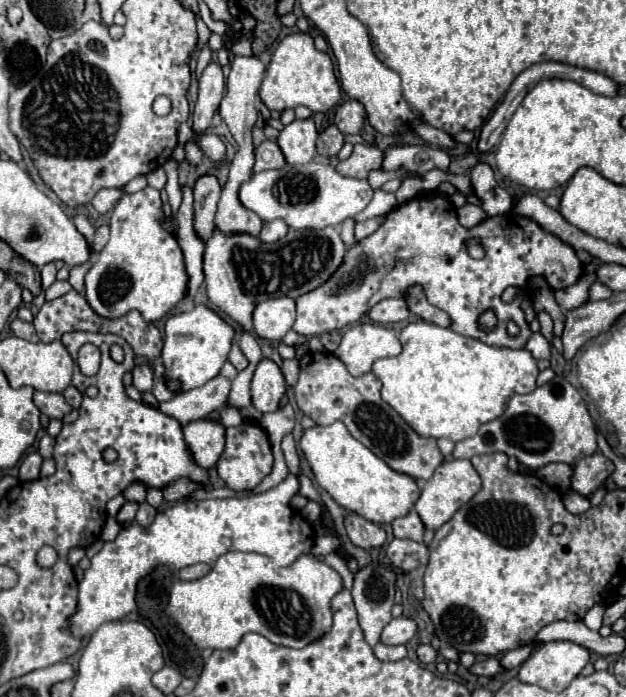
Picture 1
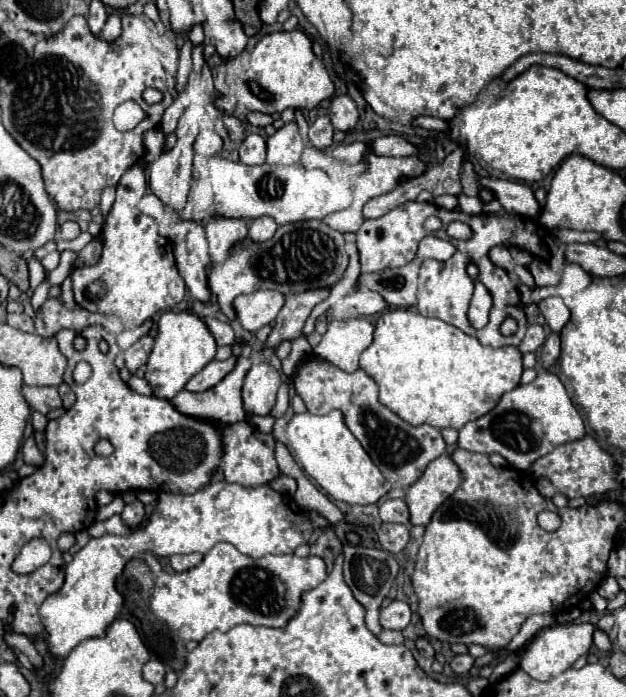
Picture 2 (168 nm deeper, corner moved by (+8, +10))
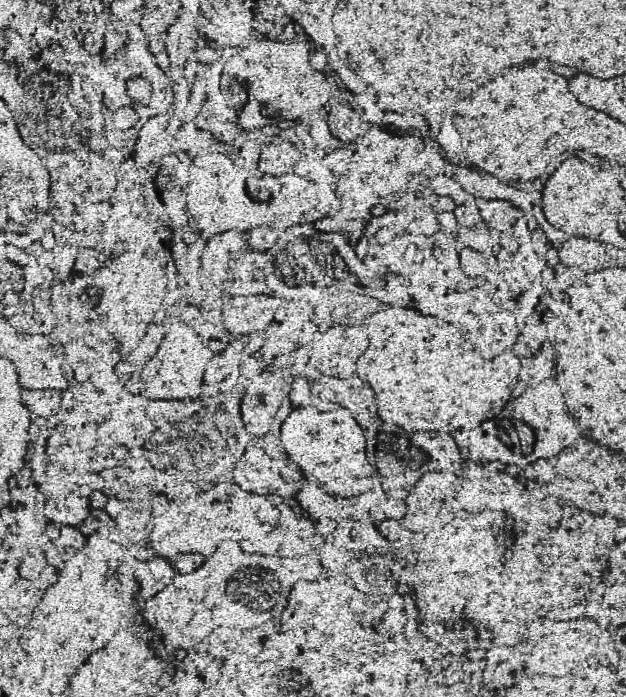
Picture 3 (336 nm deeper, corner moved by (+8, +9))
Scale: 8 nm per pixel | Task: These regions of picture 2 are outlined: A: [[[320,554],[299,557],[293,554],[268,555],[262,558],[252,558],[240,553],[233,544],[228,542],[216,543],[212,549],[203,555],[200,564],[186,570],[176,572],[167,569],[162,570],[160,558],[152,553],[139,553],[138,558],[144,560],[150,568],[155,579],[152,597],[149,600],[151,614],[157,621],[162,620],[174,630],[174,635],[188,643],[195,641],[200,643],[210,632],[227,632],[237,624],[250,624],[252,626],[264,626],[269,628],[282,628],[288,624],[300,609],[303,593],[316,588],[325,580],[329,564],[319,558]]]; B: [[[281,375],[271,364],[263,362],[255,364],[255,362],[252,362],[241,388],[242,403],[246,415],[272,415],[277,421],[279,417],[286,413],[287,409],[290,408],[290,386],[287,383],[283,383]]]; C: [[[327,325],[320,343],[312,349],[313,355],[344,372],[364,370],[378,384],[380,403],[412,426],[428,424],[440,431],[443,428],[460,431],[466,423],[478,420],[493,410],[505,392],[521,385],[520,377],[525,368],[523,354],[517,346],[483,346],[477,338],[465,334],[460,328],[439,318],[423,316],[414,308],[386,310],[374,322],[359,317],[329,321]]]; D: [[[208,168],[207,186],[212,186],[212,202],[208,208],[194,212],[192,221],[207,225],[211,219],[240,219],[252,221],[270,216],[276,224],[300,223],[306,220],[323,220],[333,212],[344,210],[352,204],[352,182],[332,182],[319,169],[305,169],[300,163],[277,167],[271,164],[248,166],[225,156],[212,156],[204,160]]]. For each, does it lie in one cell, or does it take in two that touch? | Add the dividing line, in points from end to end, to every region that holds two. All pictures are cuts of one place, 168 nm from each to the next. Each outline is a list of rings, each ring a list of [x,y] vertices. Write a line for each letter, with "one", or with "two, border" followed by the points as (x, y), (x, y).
A: one
B: two, border (282, 382), (277, 389), (276, 399), (270, 411), (271, 414)
C: two, border (374, 322), (372, 341), (358, 358), (359, 368)
D: one

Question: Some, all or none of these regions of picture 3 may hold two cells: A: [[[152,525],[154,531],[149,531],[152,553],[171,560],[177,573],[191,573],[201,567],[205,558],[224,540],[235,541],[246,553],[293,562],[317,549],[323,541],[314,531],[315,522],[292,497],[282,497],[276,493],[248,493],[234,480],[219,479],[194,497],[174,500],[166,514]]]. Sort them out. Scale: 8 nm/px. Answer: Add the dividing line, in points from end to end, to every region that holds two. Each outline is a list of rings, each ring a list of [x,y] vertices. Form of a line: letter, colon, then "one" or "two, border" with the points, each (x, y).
A: two, border (204, 558), (196, 552), (187, 552), (178, 554), (172, 561)

